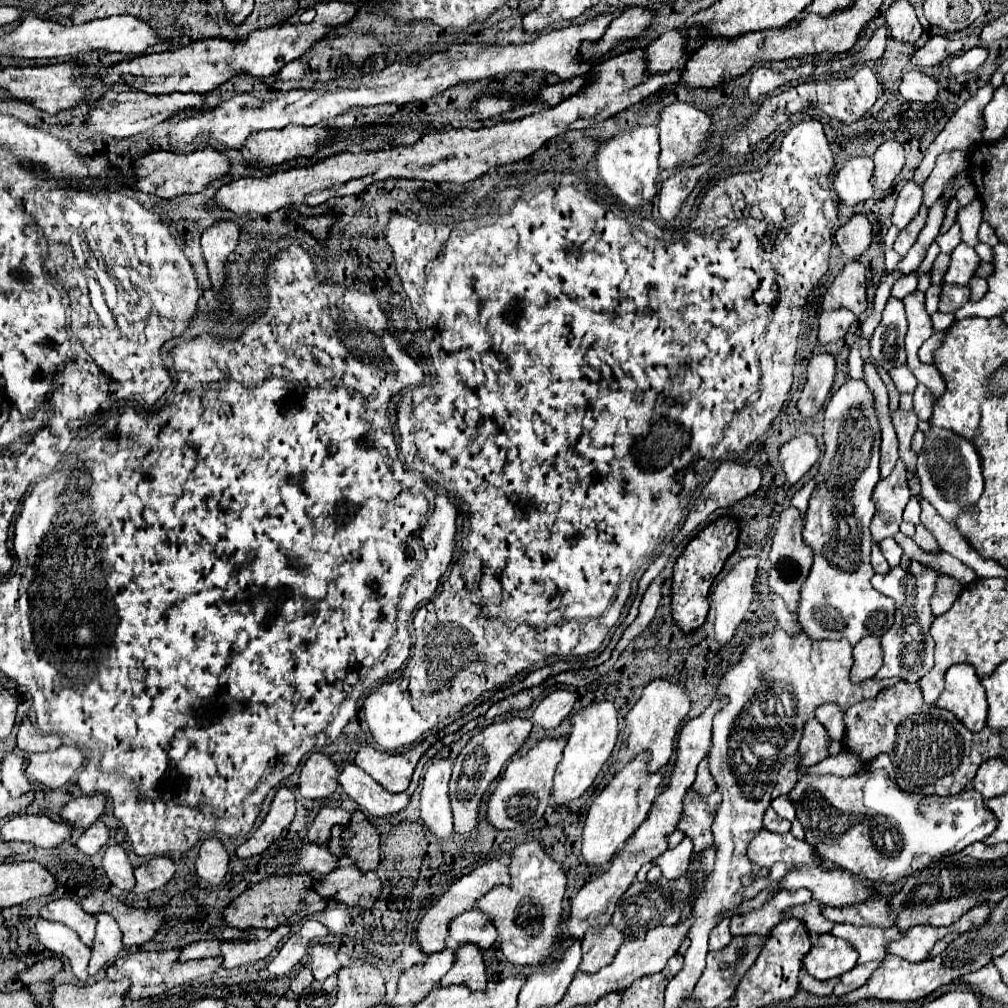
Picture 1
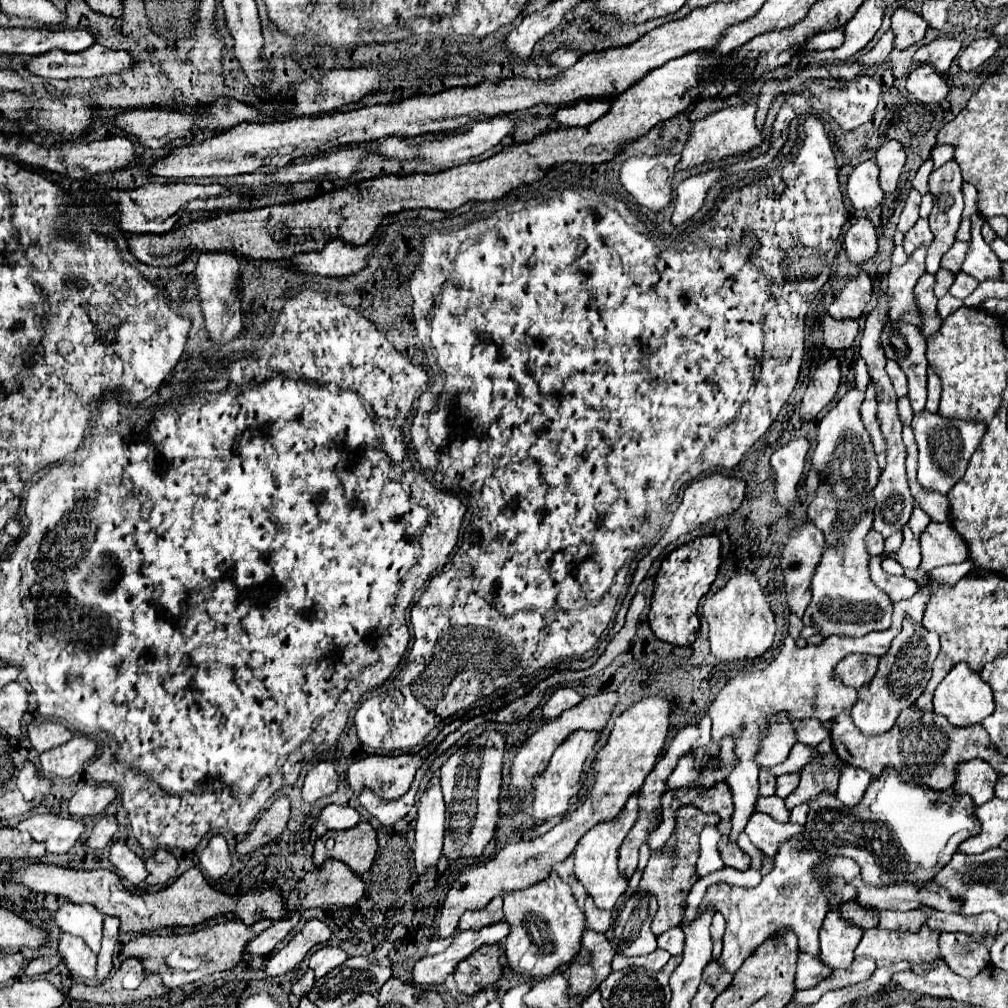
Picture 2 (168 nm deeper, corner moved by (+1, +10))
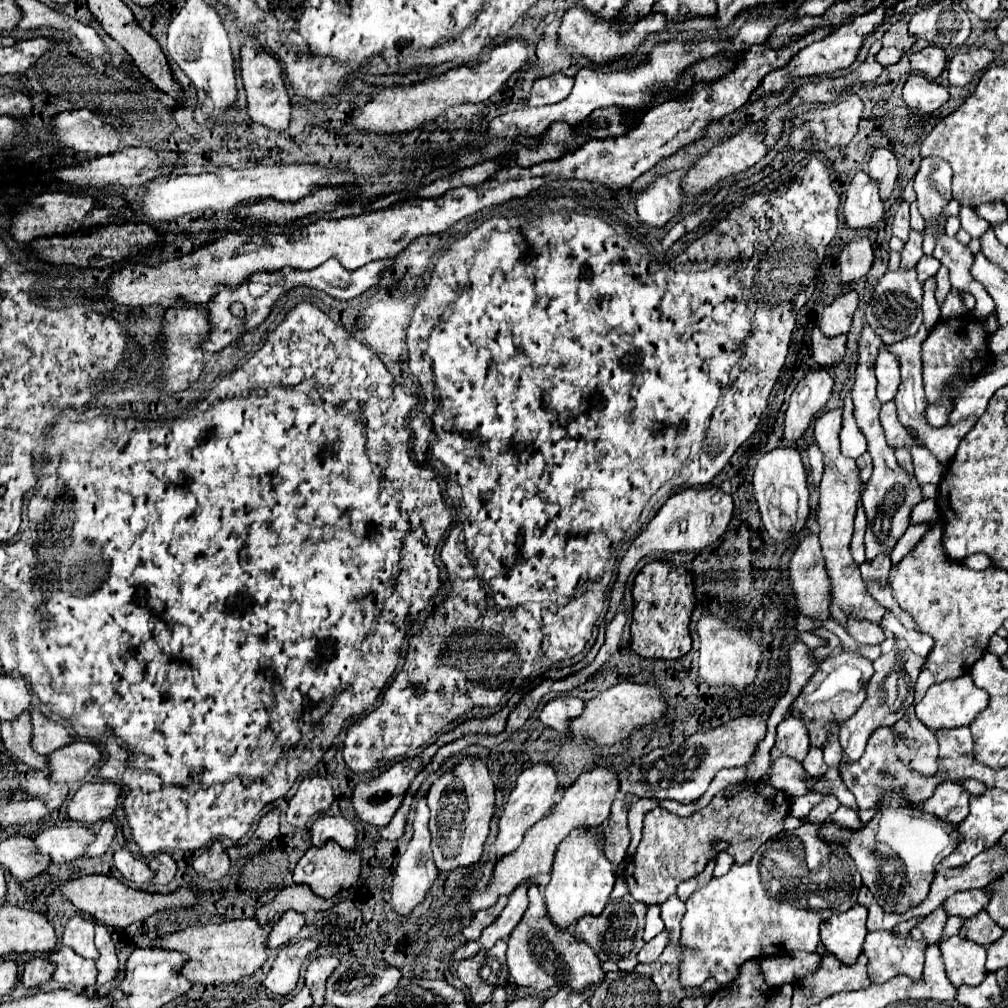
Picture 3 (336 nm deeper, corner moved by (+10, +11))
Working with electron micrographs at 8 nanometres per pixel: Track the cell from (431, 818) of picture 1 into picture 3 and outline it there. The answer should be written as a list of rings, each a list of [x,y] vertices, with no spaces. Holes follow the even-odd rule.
[[[419,798],[417,804],[417,812],[415,812],[415,822],[413,822],[413,838],[407,846],[407,852],[401,856],[397,868],[395,868],[395,876],[393,876],[393,884],[391,884],[391,908],[397,916],[409,916],[413,912],[415,906],[419,906],[429,888],[433,886],[433,882],[439,876],[437,866],[433,864],[433,854],[431,854],[431,834],[427,828],[429,822],[429,808],[427,808],[427,800]]]

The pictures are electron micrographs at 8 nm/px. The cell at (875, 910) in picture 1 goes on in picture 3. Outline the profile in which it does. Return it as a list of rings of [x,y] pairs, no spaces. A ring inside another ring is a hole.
[[[937,908],[929,916],[925,916],[917,928],[913,928],[911,938],[913,940],[925,940],[927,944],[941,944],[943,942],[943,928],[947,922],[947,912],[943,908]]]

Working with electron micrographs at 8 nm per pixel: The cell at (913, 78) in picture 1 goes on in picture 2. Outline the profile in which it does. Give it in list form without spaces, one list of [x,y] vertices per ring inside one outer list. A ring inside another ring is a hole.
[[[920,65],[916,67],[906,81],[906,89],[922,103],[938,103],[948,95],[948,85],[942,79],[942,75],[930,67]]]

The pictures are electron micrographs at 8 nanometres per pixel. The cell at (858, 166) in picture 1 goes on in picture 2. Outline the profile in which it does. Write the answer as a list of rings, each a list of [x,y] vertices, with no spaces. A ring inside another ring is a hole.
[[[864,161],[848,175],[846,193],[856,209],[872,209],[882,203],[884,191],[878,185],[878,173],[876,161]]]

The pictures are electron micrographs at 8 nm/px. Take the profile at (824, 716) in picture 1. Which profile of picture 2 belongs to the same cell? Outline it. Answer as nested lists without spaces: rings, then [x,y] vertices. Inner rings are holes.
[[[792,719],[792,725],[794,725],[796,733],[798,733],[798,741],[800,743],[818,745],[826,737],[830,737],[830,731],[818,719]]]

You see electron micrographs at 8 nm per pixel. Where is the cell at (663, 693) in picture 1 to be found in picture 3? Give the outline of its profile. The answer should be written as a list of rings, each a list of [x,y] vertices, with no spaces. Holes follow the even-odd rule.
[[[595,766],[593,770],[581,774],[577,778],[577,782],[573,786],[569,786],[563,794],[563,800],[553,808],[553,812],[549,816],[545,816],[543,820],[539,820],[535,826],[529,828],[529,832],[525,832],[525,838],[521,842],[521,846],[503,856],[493,870],[493,878],[491,882],[485,886],[483,892],[477,894],[469,894],[467,902],[461,906],[461,914],[467,914],[471,910],[483,910],[489,908],[497,902],[497,898],[501,894],[511,894],[521,882],[535,878],[539,874],[547,874],[551,872],[555,854],[559,844],[575,830],[575,828],[597,828],[601,826],[607,818],[609,818],[609,810],[611,810],[611,802],[619,792],[619,780],[617,780],[617,772],[609,766]]]

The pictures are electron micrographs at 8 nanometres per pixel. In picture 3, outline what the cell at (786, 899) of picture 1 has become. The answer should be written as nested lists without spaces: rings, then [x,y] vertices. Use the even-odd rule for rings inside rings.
[[[840,805],[839,810],[833,812],[823,824],[805,824],[797,830],[783,830],[781,834],[769,838],[767,844],[759,848],[747,864],[733,864],[725,876],[713,878],[705,888],[699,888],[689,896],[689,900],[685,902],[687,914],[683,918],[681,934],[685,956],[679,964],[679,980],[683,988],[699,988],[707,978],[715,978],[719,984],[727,984],[735,976],[739,976],[739,970],[745,962],[763,956],[791,950],[815,952],[819,944],[819,924],[833,914],[847,912],[857,902],[857,894],[863,886],[853,858],[845,852],[845,846],[829,844],[821,838],[819,830],[829,822],[849,830],[863,826],[855,810]],[[811,888],[821,890],[821,898],[813,898]]]

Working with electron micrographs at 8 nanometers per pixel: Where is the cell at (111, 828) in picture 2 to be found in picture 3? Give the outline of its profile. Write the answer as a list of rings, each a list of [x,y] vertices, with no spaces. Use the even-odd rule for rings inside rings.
[[[105,820],[103,824],[101,824],[101,828],[99,828],[99,832],[97,832],[97,838],[95,838],[95,842],[89,846],[89,850],[87,850],[87,856],[103,856],[107,850],[109,850],[109,846],[111,846],[111,842],[113,842],[113,838],[115,838],[115,824],[111,822],[111,820]]]

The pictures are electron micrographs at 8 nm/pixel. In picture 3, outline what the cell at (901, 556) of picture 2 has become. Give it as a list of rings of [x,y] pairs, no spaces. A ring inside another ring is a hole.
[[[883,554],[877,556],[877,558],[871,562],[871,566],[869,566],[869,562],[863,562],[863,564],[859,566],[861,576],[863,576],[865,582],[877,580],[879,584],[889,584],[889,568],[891,568],[891,560],[889,560],[889,556],[883,556]]]

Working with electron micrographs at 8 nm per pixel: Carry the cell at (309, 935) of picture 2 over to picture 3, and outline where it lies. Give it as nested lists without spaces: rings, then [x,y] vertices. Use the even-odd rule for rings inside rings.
[[[301,940],[289,946],[283,946],[279,956],[275,958],[269,974],[265,976],[263,986],[275,996],[291,994],[299,984],[299,972],[307,958],[317,950],[315,940]]]

